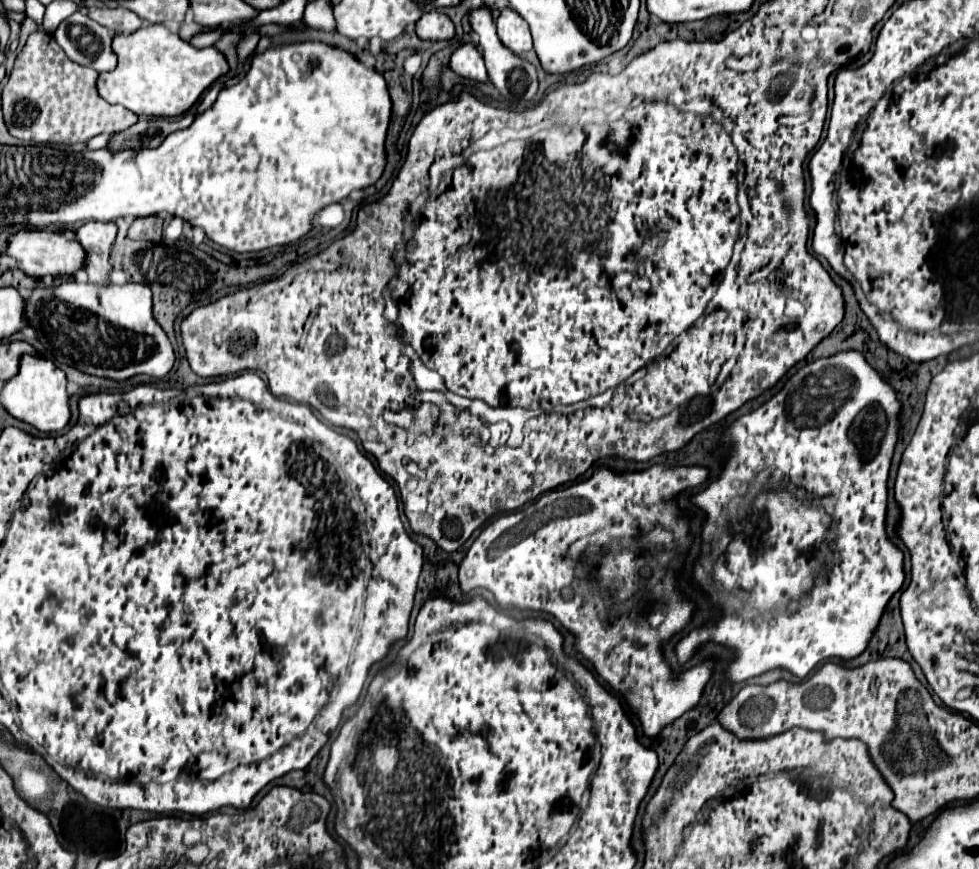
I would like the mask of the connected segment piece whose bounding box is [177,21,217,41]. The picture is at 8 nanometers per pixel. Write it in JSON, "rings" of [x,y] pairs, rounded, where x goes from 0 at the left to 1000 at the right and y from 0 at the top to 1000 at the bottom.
{"rings":[[[198,24],[195,25],[187,25],[184,30],[184,32],[182,33],[182,40],[188,45],[189,47],[193,47],[194,43],[196,43],[196,40],[202,38],[202,37],[206,37],[206,36],[215,36],[219,32],[221,32],[222,30],[218,30],[218,31],[207,31],[203,28],[201,28]]]}

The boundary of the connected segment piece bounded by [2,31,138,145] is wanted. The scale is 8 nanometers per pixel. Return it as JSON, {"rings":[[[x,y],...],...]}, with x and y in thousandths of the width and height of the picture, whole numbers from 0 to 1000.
{"rings":[[[33,38],[18,61],[2,105],[2,128],[10,155],[41,167],[74,167],[88,165],[102,153],[118,153],[137,144],[141,135],[123,121],[106,116],[98,93],[100,84],[72,70],[51,38]]]}

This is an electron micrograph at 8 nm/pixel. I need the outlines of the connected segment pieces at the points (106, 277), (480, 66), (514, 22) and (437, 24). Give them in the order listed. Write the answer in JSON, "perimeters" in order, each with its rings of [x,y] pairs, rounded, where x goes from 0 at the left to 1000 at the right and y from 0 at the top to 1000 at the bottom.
{"perimeters":[[[[92,254],[78,266],[78,273],[86,287],[90,287],[90,321],[98,328],[112,328],[112,289],[121,270],[118,257]]],[[[480,49],[468,54],[462,61],[460,79],[474,91],[482,91],[482,93],[488,93],[488,96],[498,96],[498,84],[496,84],[496,77],[494,77],[492,61]]],[[[523,8],[511,15],[511,20],[507,22],[507,31],[513,52],[525,59],[529,66],[535,66],[537,59],[543,59],[543,43],[539,26]]],[[[441,13],[429,20],[429,24],[425,26],[425,38],[433,47],[458,47],[466,40],[466,33],[458,17]]]]}

